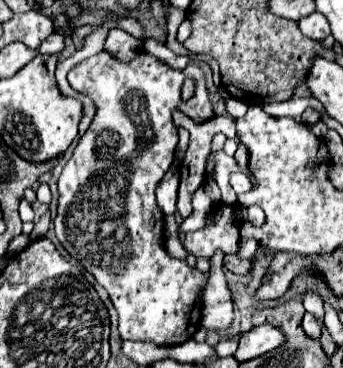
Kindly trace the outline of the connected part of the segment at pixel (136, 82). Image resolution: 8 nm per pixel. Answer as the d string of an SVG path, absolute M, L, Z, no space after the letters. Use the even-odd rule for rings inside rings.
M100 51L74 65L68 73L68 83L74 91L88 95L96 103L96 117L78 141L74 155L62 169L58 179L58 215L54 219L56 237L62 247L88 269L96 281L108 291L118 315L118 331L122 339L152 341L156 345L176 345L188 341L200 325L202 291L208 275L174 259L164 249L164 215L156 205L154 189L172 165L172 155L178 145L178 129L172 125L172 109L180 109L192 121L204 123L214 117L212 101L206 89L206 77L198 63L190 63L184 71L176 71L160 59L140 51L132 61L122 63L108 51ZM186 77L194 77L198 93L190 101L182 101L180 87Z

